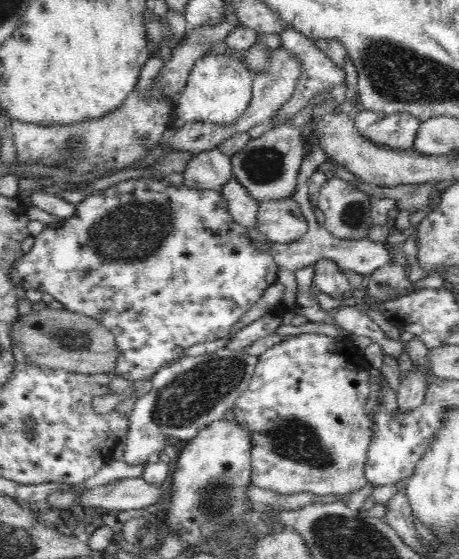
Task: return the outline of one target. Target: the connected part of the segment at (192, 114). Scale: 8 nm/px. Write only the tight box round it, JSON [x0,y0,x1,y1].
[172,53,253,128]

